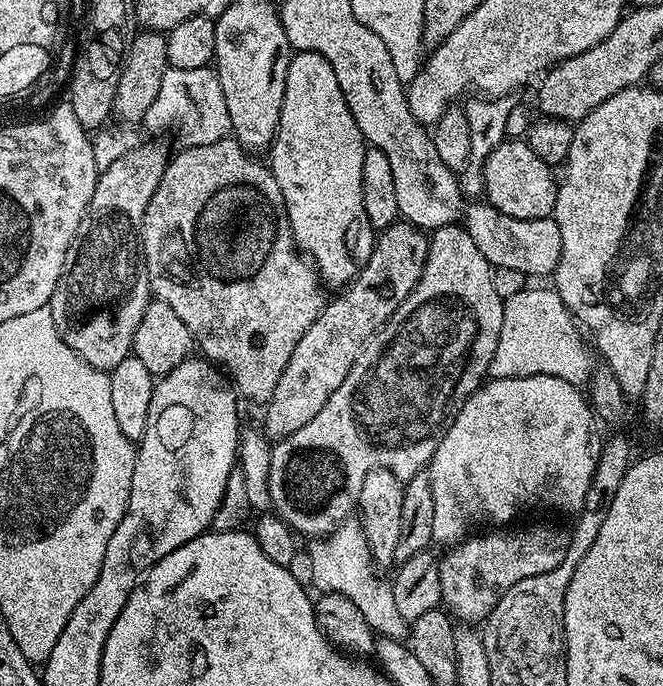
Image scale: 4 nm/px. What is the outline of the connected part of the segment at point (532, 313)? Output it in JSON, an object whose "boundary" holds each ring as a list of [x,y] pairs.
{"boundary":[[[526,286],[514,298],[504,301],[502,334],[498,334],[498,350],[494,350],[488,376],[494,380],[553,376],[577,386],[587,385],[594,375],[593,349],[579,331],[577,321],[555,290]]]}

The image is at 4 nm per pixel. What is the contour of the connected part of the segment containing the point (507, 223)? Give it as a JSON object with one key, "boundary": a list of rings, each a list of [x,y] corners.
{"boundary":[[[472,202],[464,212],[463,227],[467,228],[470,238],[474,238],[474,246],[486,258],[493,268],[506,266],[510,270],[518,270],[524,277],[548,276],[556,271],[562,258],[562,234],[558,234],[558,226],[552,216],[543,216],[537,220],[519,220],[510,218],[510,214],[502,214],[487,202]]]}

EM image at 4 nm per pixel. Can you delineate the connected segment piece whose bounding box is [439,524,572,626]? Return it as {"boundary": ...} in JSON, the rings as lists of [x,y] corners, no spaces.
{"boundary":[[[532,524],[529,528],[512,530],[484,530],[481,536],[469,535],[459,546],[447,549],[445,556],[439,557],[440,562],[440,599],[443,607],[457,621],[468,626],[476,626],[487,621],[489,614],[498,606],[500,599],[510,590],[510,586],[518,586],[522,578],[534,578],[534,574],[546,574],[546,570],[554,570],[562,558],[566,558],[566,550],[572,537],[569,529],[551,528],[548,524]]]}

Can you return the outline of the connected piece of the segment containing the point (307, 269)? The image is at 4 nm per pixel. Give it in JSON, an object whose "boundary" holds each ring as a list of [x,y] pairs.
{"boundary":[[[225,138],[214,142],[210,146],[194,146],[193,148],[186,148],[177,151],[177,156],[173,155],[168,161],[168,169],[162,174],[162,182],[158,186],[158,190],[154,190],[154,194],[150,198],[150,202],[146,206],[144,211],[144,225],[142,226],[142,234],[140,240],[144,244],[144,261],[148,267],[148,281],[152,287],[152,294],[155,299],[166,302],[166,306],[170,306],[170,310],[174,310],[174,314],[178,314],[178,318],[182,318],[182,322],[186,322],[186,330],[190,330],[193,341],[198,345],[205,357],[211,363],[219,366],[230,377],[231,383],[234,385],[237,393],[241,397],[244,396],[248,400],[260,400],[260,402],[266,402],[274,394],[274,386],[278,386],[278,378],[282,378],[282,370],[286,370],[286,362],[290,362],[290,354],[294,354],[294,346],[298,346],[298,338],[302,338],[302,334],[306,334],[306,330],[310,330],[312,323],[318,318],[318,314],[324,309],[326,303],[326,295],[324,296],[325,289],[322,287],[322,281],[311,261],[311,259],[305,258],[298,251],[296,246],[296,239],[292,233],[292,227],[290,226],[290,218],[288,217],[288,211],[286,210],[286,202],[282,198],[282,190],[278,186],[278,182],[274,178],[271,167],[267,163],[259,164],[255,160],[255,155],[249,154],[246,149],[235,138]]]}

